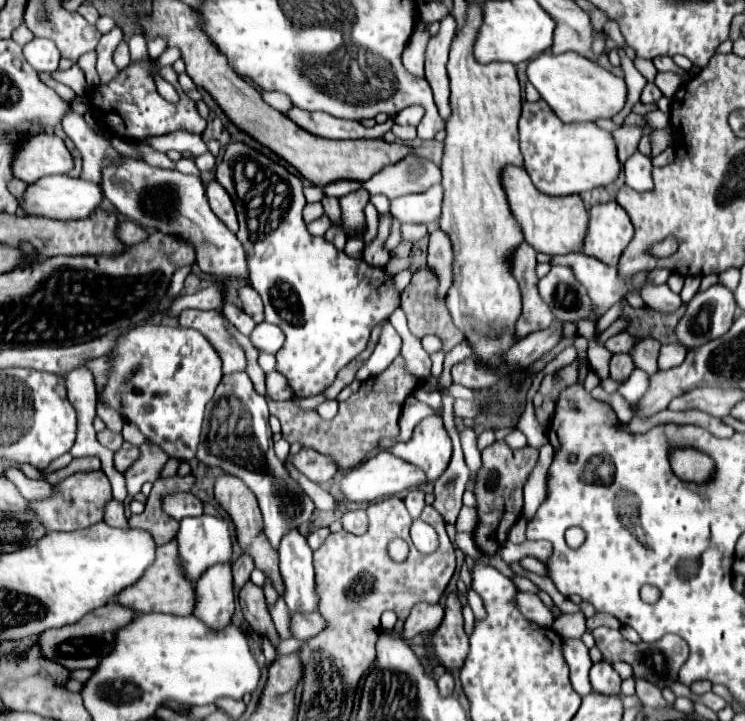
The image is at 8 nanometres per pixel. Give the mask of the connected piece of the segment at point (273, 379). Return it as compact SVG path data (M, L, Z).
M280 372L266 374L266 390L272 400L290 400L292 398L292 388L288 388L288 380L284 380L284 376L280 376Z

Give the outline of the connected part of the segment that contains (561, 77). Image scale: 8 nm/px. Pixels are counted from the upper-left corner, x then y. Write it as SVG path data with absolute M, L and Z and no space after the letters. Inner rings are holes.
M542 52L528 62L526 76L528 82L540 92L542 100L564 122L594 122L596 118L612 118L624 108L626 102L624 80L576 52Z

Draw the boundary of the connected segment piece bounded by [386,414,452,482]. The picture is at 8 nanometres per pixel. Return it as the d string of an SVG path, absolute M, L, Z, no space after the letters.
M434 414L424 418L414 428L414 434L408 442L394 444L386 450L420 468L426 474L428 482L436 482L448 468L452 456L452 442L448 432L444 430L442 418Z

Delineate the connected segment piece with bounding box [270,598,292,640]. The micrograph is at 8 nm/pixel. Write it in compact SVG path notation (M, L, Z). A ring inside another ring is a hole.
M280 598L278 604L274 604L274 610L272 610L272 620L274 620L274 626L280 634L282 640L286 638L292 638L292 632L290 632L290 612L288 612L288 606L284 604L284 600Z

